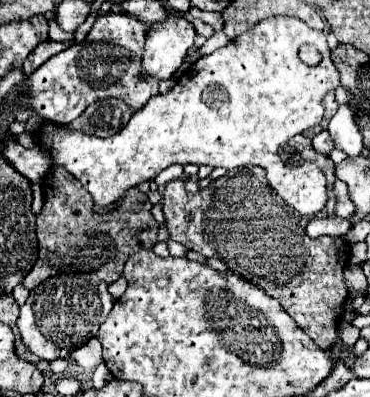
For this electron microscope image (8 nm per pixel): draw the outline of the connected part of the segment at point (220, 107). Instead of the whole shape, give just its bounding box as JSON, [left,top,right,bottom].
[33,17,339,215]

